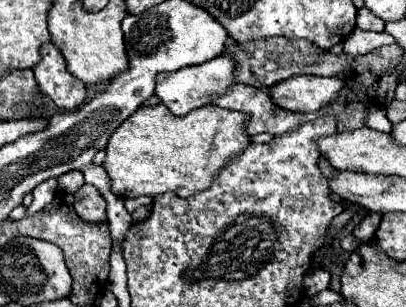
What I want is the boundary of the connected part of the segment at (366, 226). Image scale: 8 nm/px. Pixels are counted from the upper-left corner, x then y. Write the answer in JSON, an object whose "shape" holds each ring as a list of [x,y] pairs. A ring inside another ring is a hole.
{"shape":[[[368,211],[363,220],[354,229],[353,235],[360,242],[365,243],[371,241],[380,224],[381,218],[381,213]]]}

